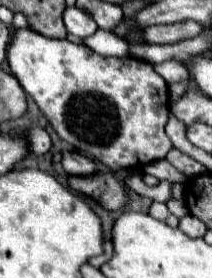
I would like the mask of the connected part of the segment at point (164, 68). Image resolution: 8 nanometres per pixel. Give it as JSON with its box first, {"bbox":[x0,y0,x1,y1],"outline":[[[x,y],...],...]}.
{"bbox":[154,60,190,84],"outline":[[[174,60],[155,64],[154,69],[168,84],[185,80],[190,77],[186,67]]]}

